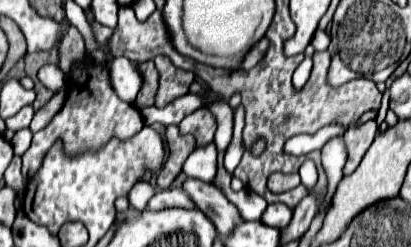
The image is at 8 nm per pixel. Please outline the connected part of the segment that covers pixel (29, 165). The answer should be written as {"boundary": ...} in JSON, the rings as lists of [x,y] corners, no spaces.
{"boundary":[[[94,22],[92,24],[92,32],[96,34],[96,40],[98,44],[102,46],[102,50],[106,52],[108,56],[108,62],[106,64],[94,64],[90,60],[84,60],[80,64],[80,68],[76,70],[76,74],[72,76],[70,80],[70,88],[68,88],[68,98],[66,98],[66,104],[62,106],[62,110],[52,118],[52,122],[34,134],[32,138],[32,144],[30,148],[24,152],[22,156],[22,174],[26,180],[30,180],[38,168],[42,166],[42,160],[44,160],[44,154],[48,152],[48,148],[56,142],[56,140],[62,140],[64,142],[64,148],[66,152],[70,154],[78,154],[82,152],[84,148],[100,148],[106,144],[106,140],[110,140],[110,136],[118,136],[120,140],[126,140],[126,138],[132,138],[134,134],[138,134],[144,126],[142,122],[142,114],[128,102],[120,100],[112,86],[110,86],[110,80],[108,80],[108,66],[110,66],[110,54],[108,54],[108,48],[106,48],[106,42],[110,40],[112,36],[112,30]]]}

